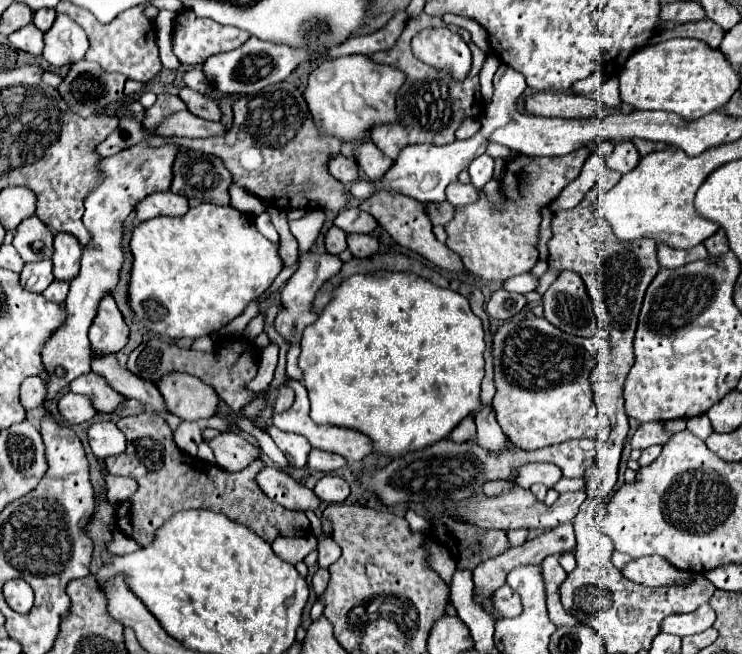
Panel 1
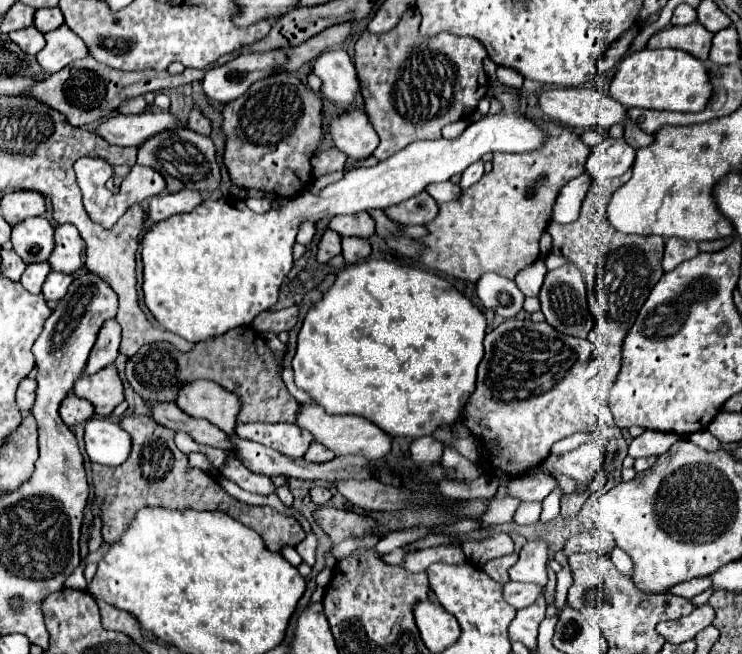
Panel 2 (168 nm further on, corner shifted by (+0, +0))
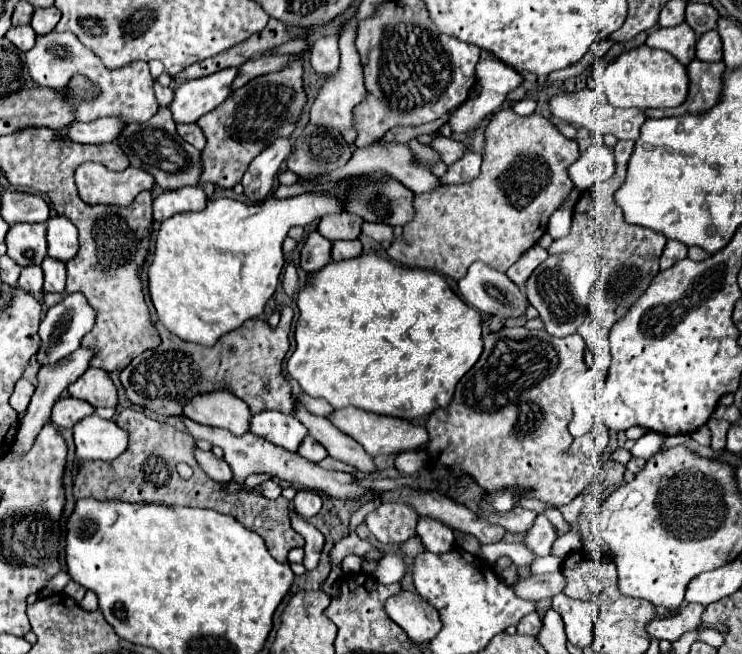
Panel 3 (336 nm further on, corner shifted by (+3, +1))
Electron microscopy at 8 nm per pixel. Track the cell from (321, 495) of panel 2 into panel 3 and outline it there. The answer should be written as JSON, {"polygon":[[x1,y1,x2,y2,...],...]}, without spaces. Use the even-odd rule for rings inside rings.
{"polygon":[[298,491,292,499,292,511,304,519,314,517,322,507,322,499,316,491]]}

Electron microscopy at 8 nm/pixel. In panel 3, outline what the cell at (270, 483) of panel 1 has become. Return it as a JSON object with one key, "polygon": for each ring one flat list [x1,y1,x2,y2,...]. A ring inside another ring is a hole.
{"polygon":[[194,447,194,457,200,465,200,469,214,481,220,481,220,483,230,483,232,479,232,473,230,473,230,467,226,467,226,461,224,459,218,459,212,451,206,453,206,451,200,451,198,447]]}

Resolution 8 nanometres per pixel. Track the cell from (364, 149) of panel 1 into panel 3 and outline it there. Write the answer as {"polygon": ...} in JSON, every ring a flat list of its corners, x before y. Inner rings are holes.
{"polygon":[[356,15,346,19,340,25,340,33,338,33,338,47,340,47,340,67,336,73,328,75,324,85,320,87,320,93,314,101,314,105,310,107,310,123,314,125,324,125,324,127,334,127,338,129,344,139,348,143,354,143,356,139,356,129,352,125,352,111,354,107,366,97,366,89,364,89,364,81,362,81,362,65,360,65,360,55,354,47,354,37,356,37,356,29,358,29,358,19]]}

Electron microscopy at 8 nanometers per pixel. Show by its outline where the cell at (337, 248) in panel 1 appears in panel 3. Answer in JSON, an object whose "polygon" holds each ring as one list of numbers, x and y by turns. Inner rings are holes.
{"polygon":[[312,231,300,251,300,269,304,269,306,273,322,269,324,265,330,263,330,251,332,243,326,237,322,237,318,231]]}

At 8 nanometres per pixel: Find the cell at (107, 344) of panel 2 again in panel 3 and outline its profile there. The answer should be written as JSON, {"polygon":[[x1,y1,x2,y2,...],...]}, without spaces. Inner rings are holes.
{"polygon":[[76,349,74,353,70,353,70,357,64,357,62,361,58,361,58,365,42,365,40,371,38,371,38,387,36,387,36,393,32,395,32,401,28,405,28,411,24,417,20,417,20,427,18,427,18,433,16,433,16,441,14,441,14,451,16,453,26,453,32,445,34,445,34,439,36,435,40,433,40,429,44,427,44,423,50,419,50,409,52,405,58,401,60,393,70,385,74,383,86,369,88,369,88,361,92,359,92,351,90,349]]}

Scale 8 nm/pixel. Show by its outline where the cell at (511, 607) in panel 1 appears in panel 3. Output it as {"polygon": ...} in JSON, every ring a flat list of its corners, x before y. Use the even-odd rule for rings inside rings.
{"polygon":[[560,571,546,575,530,575,514,585,518,597,528,601,540,601,544,597,554,597,564,589,564,575]]}

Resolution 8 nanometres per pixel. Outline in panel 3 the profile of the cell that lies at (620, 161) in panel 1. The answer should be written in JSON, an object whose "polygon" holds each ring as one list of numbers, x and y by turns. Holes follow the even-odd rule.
{"polygon":[[594,145,588,147,578,161,574,161,568,167,568,175,574,183,574,187,582,193,590,189,594,183,602,183,614,175,614,153,606,145]]}

